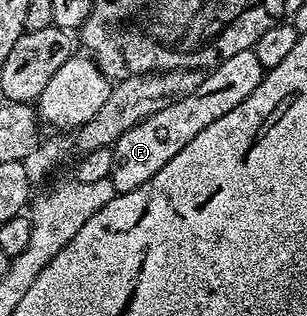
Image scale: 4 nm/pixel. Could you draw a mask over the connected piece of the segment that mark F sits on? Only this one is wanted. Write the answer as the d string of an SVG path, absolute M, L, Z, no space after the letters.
M241 50L241 54L233 54L233 58L210 69L204 75L199 91L157 110L157 114L145 118L145 122L137 122L133 130L125 130L125 134L121 134L111 148L113 166L109 178L116 193L137 190L137 186L149 182L149 178L153 178L153 174L157 174L157 170L161 170L161 166L173 158L173 154L181 154L181 150L185 150L185 146L189 146L189 142L193 142L193 138L197 138L205 126L217 122L221 114L229 114L233 106L241 106L241 102L245 102L245 98L257 90L264 75L265 69L257 60L255 51Z

